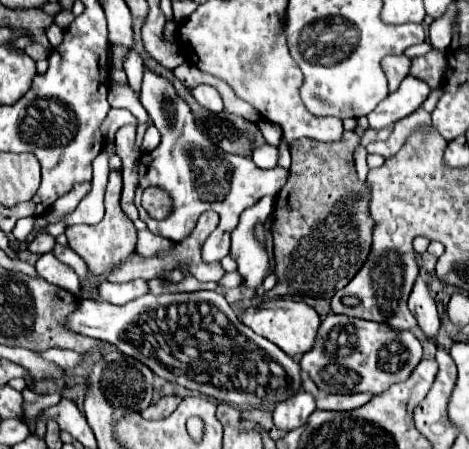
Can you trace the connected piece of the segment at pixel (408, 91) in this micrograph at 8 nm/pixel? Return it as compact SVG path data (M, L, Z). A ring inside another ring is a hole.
M407 75L395 93L389 93L369 115L371 129L383 129L399 119L411 115L429 95L429 85L421 83L421 79Z

